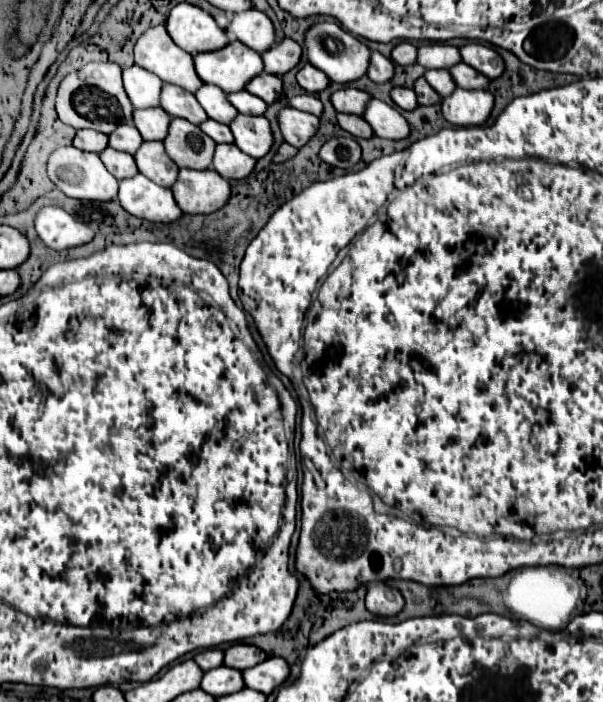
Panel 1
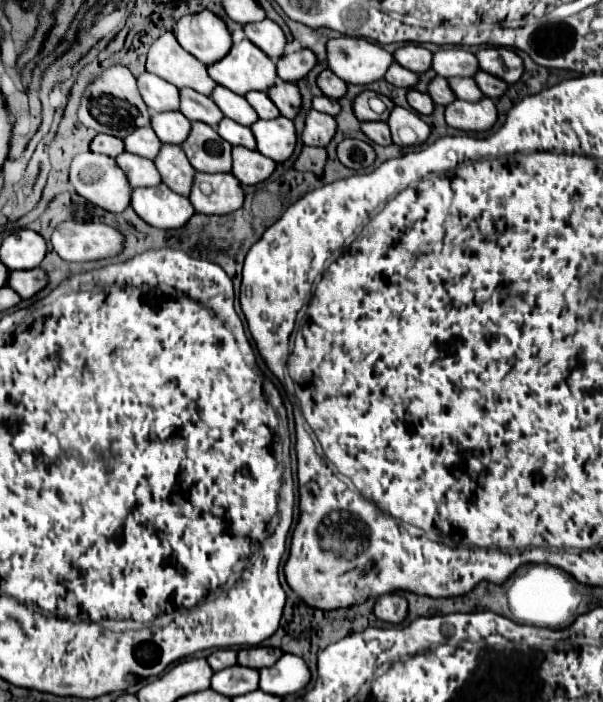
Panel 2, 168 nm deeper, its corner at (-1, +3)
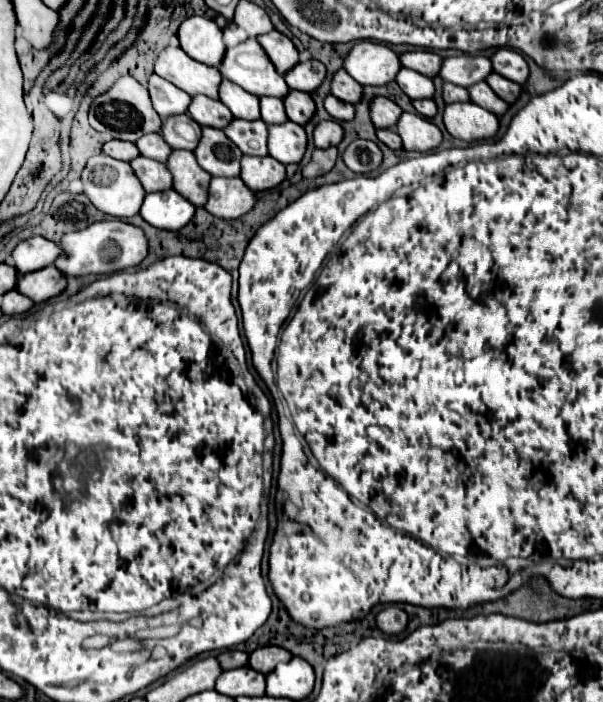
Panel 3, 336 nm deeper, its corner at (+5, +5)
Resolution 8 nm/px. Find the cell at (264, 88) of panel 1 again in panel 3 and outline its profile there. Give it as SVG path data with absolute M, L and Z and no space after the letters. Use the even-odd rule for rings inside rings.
M289 90L287 96L283 96L283 104L285 104L285 112L287 112L289 120L293 120L301 126L315 112L315 102L311 100L311 96L307 92L301 92L301 90Z

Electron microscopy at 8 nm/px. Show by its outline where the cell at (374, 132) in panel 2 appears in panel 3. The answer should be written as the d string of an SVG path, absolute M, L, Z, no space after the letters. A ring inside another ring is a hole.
M377 128L375 130L375 134L377 134L377 138L385 144L385 146L389 146L389 148L401 148L401 138L397 136L397 132L395 130L391 130L391 128Z

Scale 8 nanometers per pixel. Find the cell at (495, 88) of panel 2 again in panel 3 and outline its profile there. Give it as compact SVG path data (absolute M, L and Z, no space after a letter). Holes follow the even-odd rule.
M491 72L491 74L485 78L485 82L487 82L489 88L491 88L501 100L505 100L507 104L513 104L513 102L517 100L517 96L521 94L521 86L519 86L519 84L511 82L511 80L495 74L495 72Z

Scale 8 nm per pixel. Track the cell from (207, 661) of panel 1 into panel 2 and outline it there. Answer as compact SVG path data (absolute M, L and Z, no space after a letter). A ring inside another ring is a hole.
M227 648L227 650L217 650L213 652L207 662L211 664L213 670L223 670L223 668L229 668L229 666L235 666L237 664L237 650L235 648Z

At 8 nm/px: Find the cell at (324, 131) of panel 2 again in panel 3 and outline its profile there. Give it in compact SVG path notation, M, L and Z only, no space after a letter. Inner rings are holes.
M321 120L313 130L313 142L317 148L329 148L337 146L343 138L341 124L335 120Z

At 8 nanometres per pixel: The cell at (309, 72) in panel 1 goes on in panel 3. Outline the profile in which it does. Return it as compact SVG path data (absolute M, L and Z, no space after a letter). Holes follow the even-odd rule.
M343 68L337 70L333 74L333 80L331 80L331 94L343 102L349 102L349 104L355 104L359 102L361 98L361 84L357 84L353 78L349 78Z

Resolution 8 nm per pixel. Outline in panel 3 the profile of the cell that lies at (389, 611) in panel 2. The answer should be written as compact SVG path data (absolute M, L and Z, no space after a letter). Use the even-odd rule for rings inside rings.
M387 606L377 614L377 626L385 632L385 634L399 634L405 630L407 626L407 614L397 608L397 606Z

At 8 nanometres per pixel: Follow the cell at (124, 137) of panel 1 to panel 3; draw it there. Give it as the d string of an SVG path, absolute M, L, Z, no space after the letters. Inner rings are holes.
M147 134L147 136L141 136L135 146L139 148L139 154L141 156L147 156L147 158L153 158L157 162L165 162L167 156L171 154L171 148L169 144L165 144L165 140L161 140L159 134Z

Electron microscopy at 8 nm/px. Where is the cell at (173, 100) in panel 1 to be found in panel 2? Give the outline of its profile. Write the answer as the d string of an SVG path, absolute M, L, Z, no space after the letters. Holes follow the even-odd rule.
M191 88L181 90L181 112L191 122L205 122L213 128L225 118L219 106L215 106L215 102L211 102L209 96L203 96Z

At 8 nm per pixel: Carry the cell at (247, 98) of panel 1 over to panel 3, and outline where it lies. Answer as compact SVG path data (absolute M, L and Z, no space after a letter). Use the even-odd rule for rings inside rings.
M261 96L259 98L259 106L261 106L261 120L265 124L279 124L279 122L287 120L287 114L285 114L281 98Z

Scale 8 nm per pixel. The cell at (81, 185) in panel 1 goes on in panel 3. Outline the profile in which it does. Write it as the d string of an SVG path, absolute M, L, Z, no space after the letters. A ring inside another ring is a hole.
M105 154L91 156L81 172L81 182L85 186L85 196L91 200L91 204L101 210L103 214L117 216L117 218L129 218L139 214L141 208L141 196L145 196L145 190L141 188L141 182L133 174L131 166L127 162L109 158Z

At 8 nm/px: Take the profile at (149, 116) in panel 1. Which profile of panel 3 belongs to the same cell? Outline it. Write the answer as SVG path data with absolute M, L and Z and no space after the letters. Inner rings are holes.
M177 114L177 116L169 116L163 120L161 136L171 148L193 150L197 146L197 140L193 140L195 134L201 136L201 126L193 122L191 116L187 114Z

